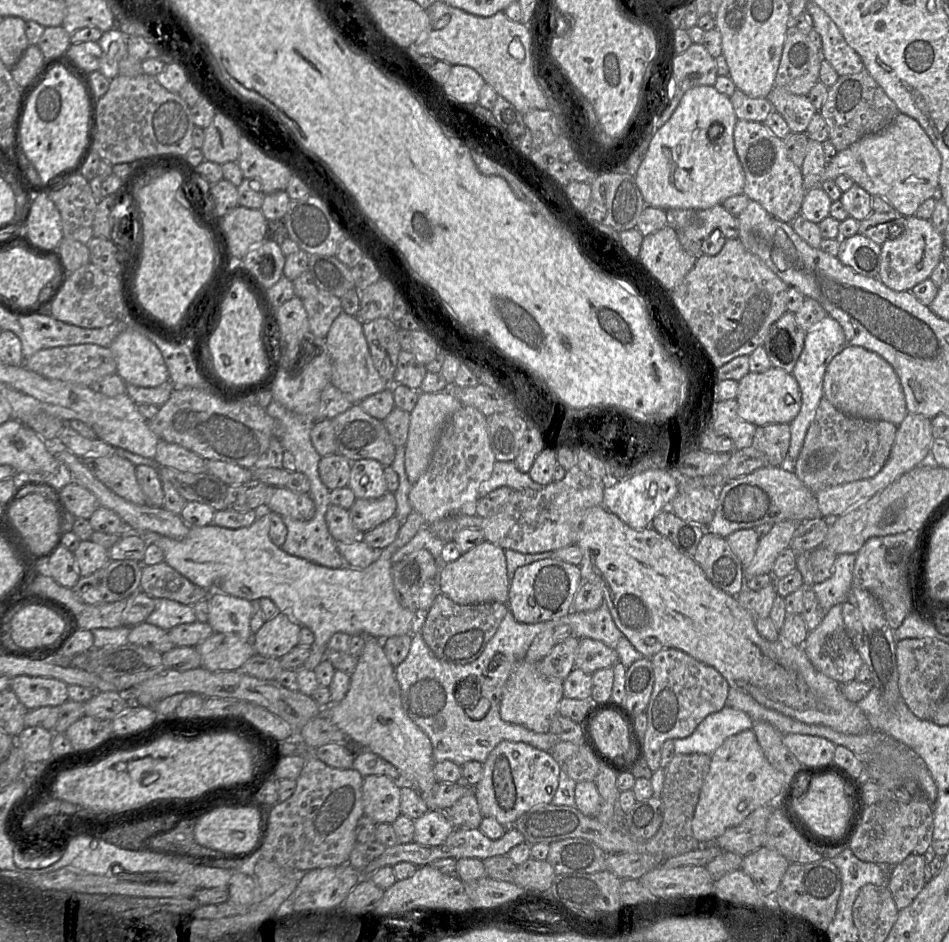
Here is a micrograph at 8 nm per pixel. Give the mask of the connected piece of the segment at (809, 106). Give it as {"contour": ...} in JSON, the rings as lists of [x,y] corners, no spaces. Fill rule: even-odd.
{"contour":[[[775,85],[767,99],[774,111],[785,119],[791,132],[805,133],[812,117],[819,112],[807,96],[791,94]]]}

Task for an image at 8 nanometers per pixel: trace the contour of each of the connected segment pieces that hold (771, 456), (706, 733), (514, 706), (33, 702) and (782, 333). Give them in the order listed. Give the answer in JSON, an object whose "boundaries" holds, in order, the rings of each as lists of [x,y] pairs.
{"boundaries":[[[[773,423],[756,427],[752,447],[766,456],[766,467],[782,465],[790,444],[790,423]]],[[[725,705],[720,711],[706,716],[690,736],[683,739],[674,739],[675,753],[712,756],[728,737],[752,729],[753,722],[753,719],[745,712]]],[[[525,660],[516,663],[503,688],[500,715],[509,723],[519,724],[536,733],[548,733],[563,695],[564,680],[546,678],[539,672],[538,663]]],[[[20,675],[10,679],[10,689],[27,710],[61,706],[68,701],[68,685],[51,677]]],[[[786,311],[776,320],[763,343],[772,367],[792,373],[803,350],[805,334],[796,322],[795,313]]]]}

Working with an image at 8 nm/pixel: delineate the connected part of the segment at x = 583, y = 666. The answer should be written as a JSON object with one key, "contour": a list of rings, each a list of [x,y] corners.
{"contour":[[[582,638],[575,657],[575,668],[593,674],[595,671],[612,667],[619,662],[616,649],[598,640]]]}

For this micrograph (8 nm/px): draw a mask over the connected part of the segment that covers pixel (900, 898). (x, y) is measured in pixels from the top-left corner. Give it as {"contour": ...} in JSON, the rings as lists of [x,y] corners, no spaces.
{"contour":[[[910,854],[888,872],[888,888],[900,911],[909,906],[925,886],[924,855]]]}

